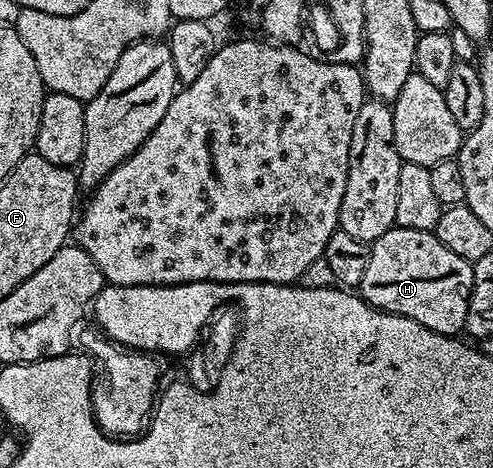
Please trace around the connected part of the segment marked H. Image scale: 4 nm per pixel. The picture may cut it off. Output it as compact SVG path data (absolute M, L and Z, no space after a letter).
M395 225L394 229L384 232L384 236L380 236L370 246L368 268L364 268L364 276L358 281L357 289L366 303L378 310L416 320L416 324L424 324L424 328L432 328L432 332L454 336L466 325L473 283L473 265L456 256L456 252L444 248L433 232Z

